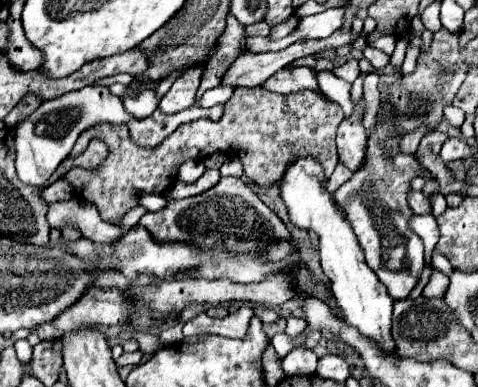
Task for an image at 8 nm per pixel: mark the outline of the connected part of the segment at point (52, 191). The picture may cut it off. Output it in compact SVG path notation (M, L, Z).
M60 179L48 186L42 192L42 199L49 204L56 201L70 200L75 196L75 190L72 184L65 179Z

